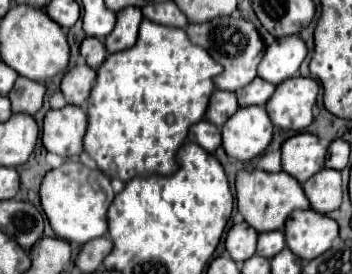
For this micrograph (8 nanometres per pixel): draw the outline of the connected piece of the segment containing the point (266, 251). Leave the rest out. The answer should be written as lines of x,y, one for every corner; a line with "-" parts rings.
272,230
272,232
264,232
258,236
258,248
256,254
264,256
264,258
274,258
282,248
286,246
284,242
284,232
282,230

